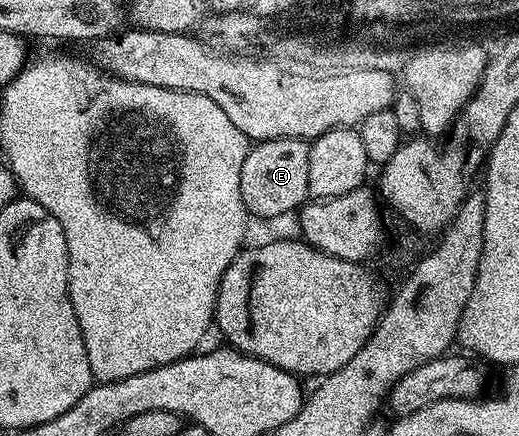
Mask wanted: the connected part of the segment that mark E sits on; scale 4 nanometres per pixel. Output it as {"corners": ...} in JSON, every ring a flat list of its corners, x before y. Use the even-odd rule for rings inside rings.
{"corners":[[295,138,259,140,250,147,247,158,243,158,243,170,239,170,239,194,250,216,270,218,277,214,297,212,309,196,309,146,310,141]]}

